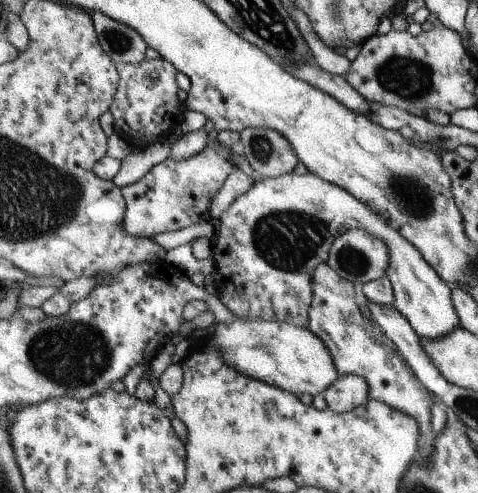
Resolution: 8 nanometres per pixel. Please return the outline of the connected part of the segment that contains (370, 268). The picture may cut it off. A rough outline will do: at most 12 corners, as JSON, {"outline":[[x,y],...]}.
{"outline":[[362,229],[338,234],[330,268],[358,286],[389,268],[385,241]]}

